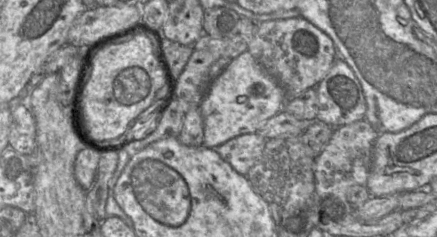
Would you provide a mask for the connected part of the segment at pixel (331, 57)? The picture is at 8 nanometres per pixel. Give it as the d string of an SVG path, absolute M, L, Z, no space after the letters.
M302 17L261 23L252 39L248 40L247 51L277 81L286 98L296 98L309 88L316 88L338 57L333 40Z

